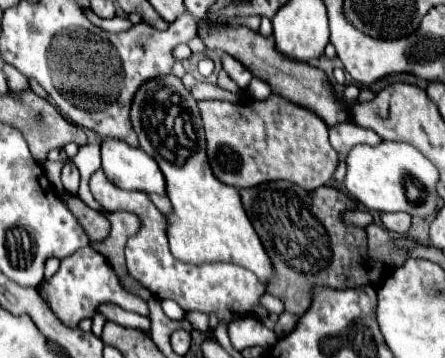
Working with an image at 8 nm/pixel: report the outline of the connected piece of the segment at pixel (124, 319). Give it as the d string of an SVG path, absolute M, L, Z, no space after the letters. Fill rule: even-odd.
M103 303L99 306L99 311L107 317L108 320L114 321L122 326L142 329L149 331L151 320L137 313L126 311L113 303Z

